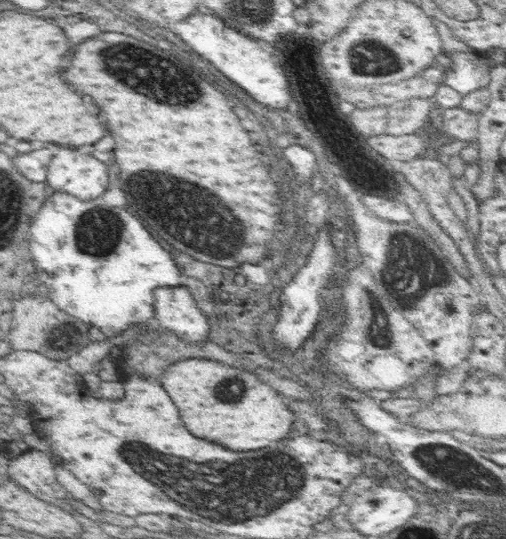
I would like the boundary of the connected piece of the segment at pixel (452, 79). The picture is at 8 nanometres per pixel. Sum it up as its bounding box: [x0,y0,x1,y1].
[443,52,489,97]

